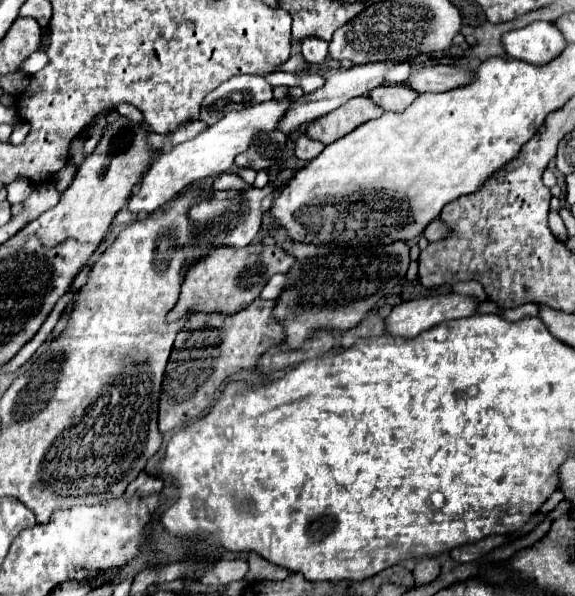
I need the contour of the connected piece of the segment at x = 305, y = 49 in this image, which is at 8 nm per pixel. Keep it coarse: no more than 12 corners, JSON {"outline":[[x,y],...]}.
{"outline":[[304,39],[302,55],[310,65],[318,65],[328,55],[322,39]]}

